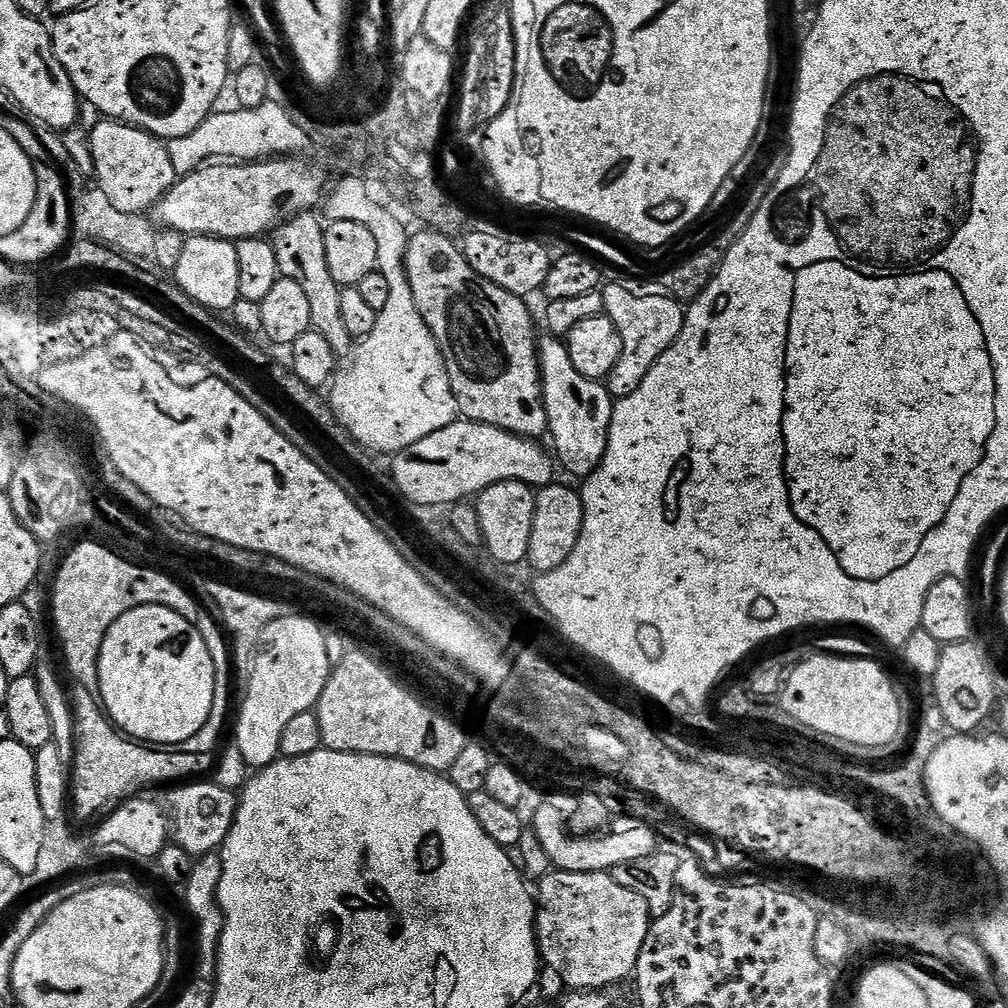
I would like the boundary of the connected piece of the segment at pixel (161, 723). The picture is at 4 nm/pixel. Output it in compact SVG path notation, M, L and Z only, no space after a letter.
M157 604L138 606L134 610L126 610L126 614L122 614L122 618L118 618L118 622L114 622L110 626L110 630L106 630L106 638L102 642L100 653L98 654L98 682L100 683L98 699L103 704L104 711L108 713L108 719L124 735L142 739L148 744L181 744L182 742L186 742L186 738L198 734L198 730L202 730L202 726L206 726L206 718L210 718L210 714L212 713L215 677L214 658L210 658L210 650L206 650L206 642L199 630L196 629L195 623L182 618L182 614L178 614L166 606L158 606Z

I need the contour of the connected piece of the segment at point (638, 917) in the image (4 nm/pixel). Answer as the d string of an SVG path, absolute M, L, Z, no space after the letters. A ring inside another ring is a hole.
M553 870L539 881L536 942L540 958L572 990L608 990L636 970L650 917L646 902L634 890L618 886L606 872Z

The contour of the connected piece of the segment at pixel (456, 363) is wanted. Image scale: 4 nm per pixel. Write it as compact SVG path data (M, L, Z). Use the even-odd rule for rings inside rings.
M431 230L420 231L409 239L404 265L418 314L430 326L446 362L459 415L466 420L498 426L516 436L543 437L548 431L548 419L540 385L540 350L532 312L524 305L527 303L475 272L455 239Z

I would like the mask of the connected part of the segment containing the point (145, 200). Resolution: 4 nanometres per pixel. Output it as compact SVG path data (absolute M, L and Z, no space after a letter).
M107 118L99 121L101 124L91 125L92 157L94 158L95 183L98 182L98 191L110 198L111 206L126 215L148 214L165 194L176 185L178 179L174 170L174 162L170 162L170 154L165 141L143 132L133 124L121 124L119 120Z

